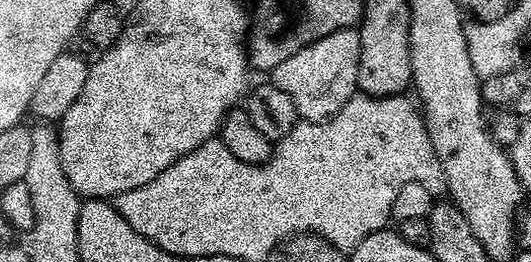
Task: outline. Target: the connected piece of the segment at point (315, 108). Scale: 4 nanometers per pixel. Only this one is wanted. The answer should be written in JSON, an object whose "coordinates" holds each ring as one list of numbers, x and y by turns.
{"coordinates":[[359,29,334,32,334,36,326,36,326,40,318,40,302,48,298,56,290,56,286,64,278,64,278,68,271,71,270,82,271,85,282,88,282,92,286,92,286,96,294,100,294,108,298,108,303,121,328,122,334,116,338,116,338,112,342,112,342,108,346,108,346,104,350,104,352,98,357,97,360,84]]}

